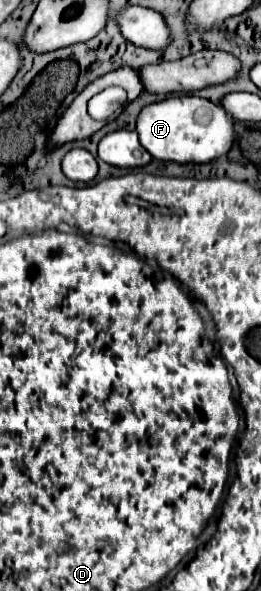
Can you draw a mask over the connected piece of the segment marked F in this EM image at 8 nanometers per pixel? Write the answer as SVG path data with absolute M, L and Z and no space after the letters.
M173 97L143 109L137 121L141 145L159 161L209 163L227 155L235 141L233 121L225 109L199 97Z

